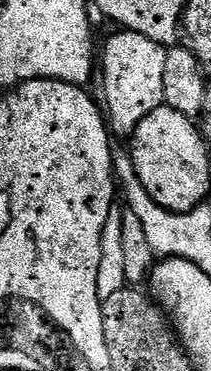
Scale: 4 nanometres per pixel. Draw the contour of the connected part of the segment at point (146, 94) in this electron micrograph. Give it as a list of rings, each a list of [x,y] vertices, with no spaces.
[[[128,29],[116,31],[105,45],[103,42],[102,66],[106,77],[106,103],[103,108],[113,138],[131,138],[138,123],[146,119],[150,111],[164,104],[162,79],[166,76],[167,54],[165,46]]]

